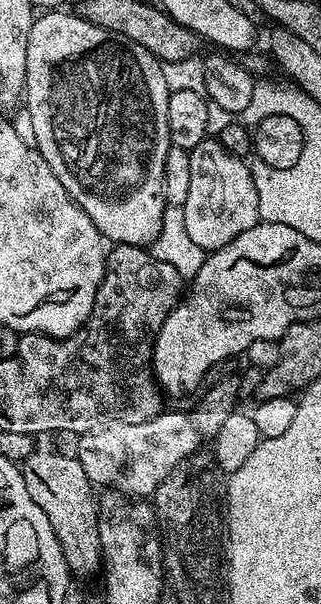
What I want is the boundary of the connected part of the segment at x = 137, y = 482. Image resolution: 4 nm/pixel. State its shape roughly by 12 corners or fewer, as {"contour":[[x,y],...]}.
{"contour":[[164,410],[78,437],[92,485],[132,498],[200,451],[190,415]]}

